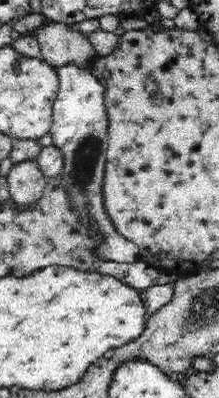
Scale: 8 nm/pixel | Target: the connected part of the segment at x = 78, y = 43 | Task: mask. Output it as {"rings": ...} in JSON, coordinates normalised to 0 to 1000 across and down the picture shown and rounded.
{"rings":[[[228,55],[155,78],[151,88],[187,121],[187,153],[247,173],[320,161],[411,171],[447,146],[397,85],[342,78],[311,60]]]}

